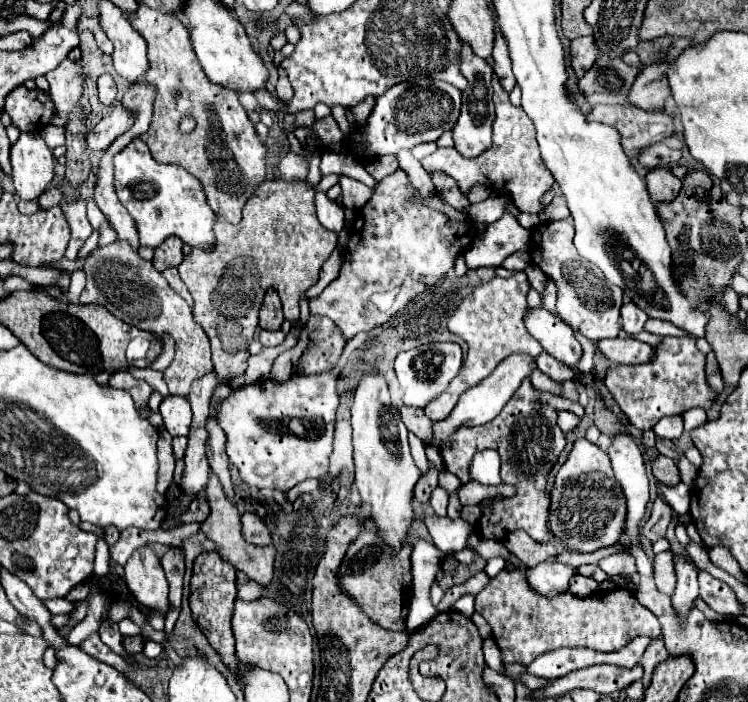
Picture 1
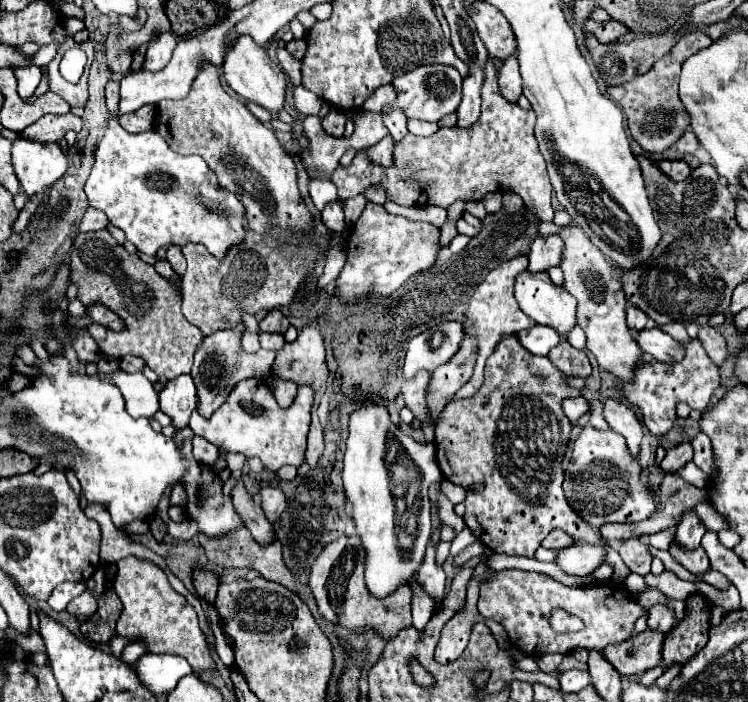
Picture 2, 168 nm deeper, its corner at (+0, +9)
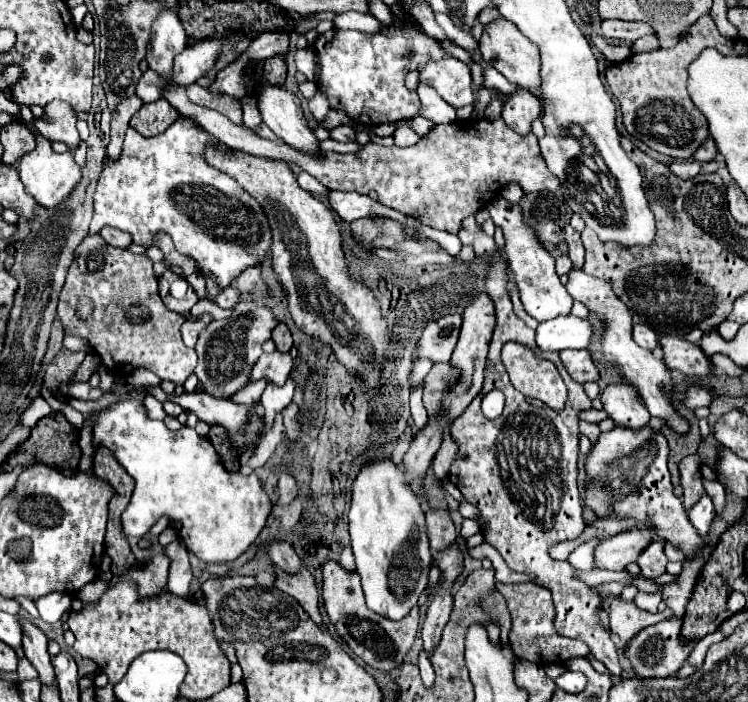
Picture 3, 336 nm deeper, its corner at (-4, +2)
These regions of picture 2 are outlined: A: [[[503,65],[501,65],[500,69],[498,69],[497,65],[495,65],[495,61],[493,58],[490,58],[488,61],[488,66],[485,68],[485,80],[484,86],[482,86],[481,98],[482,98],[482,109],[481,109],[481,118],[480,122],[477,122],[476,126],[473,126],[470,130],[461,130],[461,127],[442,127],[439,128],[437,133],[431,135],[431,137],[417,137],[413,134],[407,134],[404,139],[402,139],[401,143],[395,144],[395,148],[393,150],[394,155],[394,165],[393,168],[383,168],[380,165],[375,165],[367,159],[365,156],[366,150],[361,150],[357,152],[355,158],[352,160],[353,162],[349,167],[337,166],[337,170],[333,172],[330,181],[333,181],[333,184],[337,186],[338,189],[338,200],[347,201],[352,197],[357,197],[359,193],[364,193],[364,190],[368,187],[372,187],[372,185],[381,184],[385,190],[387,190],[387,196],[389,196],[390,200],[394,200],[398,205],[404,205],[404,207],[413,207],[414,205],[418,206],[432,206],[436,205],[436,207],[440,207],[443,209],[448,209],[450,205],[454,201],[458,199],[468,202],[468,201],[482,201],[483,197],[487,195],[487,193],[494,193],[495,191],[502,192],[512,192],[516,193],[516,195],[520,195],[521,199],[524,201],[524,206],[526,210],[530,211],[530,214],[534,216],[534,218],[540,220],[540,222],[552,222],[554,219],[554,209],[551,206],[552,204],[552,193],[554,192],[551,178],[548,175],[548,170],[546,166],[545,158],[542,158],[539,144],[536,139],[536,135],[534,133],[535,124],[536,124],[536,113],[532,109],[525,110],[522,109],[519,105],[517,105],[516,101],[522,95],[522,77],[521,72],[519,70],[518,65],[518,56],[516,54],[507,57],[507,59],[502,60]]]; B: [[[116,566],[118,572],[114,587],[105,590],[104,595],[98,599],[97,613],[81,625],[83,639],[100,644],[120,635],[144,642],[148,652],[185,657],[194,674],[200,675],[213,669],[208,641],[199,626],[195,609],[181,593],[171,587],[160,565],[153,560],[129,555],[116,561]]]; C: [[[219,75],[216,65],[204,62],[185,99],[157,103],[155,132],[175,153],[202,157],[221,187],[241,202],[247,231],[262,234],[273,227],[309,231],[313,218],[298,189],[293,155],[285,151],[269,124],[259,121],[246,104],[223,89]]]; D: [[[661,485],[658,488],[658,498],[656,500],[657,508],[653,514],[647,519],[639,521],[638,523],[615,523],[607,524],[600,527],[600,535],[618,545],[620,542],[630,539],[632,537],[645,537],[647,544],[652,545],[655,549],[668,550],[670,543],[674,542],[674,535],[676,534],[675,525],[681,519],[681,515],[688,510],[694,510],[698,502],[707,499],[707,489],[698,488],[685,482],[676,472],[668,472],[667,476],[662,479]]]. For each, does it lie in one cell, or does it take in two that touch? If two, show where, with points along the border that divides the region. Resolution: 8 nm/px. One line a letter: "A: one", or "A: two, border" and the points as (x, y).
A: two, border (498, 69), (497, 83), (500, 92), (510, 101), (515, 102)
B: two, border (113, 587), (121, 604), (121, 609), (115, 622), (116, 634)
C: one
D: two, border (674, 526), (669, 525), (646, 538)

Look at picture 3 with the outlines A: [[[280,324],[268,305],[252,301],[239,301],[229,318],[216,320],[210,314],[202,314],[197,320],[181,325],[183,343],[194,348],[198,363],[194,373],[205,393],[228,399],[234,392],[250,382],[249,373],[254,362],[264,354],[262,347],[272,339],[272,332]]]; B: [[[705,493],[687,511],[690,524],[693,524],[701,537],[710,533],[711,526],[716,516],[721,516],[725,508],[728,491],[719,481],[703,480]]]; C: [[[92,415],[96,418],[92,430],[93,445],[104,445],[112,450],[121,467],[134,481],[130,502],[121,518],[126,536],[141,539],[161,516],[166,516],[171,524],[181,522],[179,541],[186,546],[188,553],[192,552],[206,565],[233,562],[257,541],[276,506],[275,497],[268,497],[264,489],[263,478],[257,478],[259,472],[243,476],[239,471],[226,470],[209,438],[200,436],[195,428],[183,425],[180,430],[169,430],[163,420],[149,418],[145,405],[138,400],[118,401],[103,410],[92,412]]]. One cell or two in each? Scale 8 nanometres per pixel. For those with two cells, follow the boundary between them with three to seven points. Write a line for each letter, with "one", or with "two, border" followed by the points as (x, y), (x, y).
A: two, border (214, 319), (198, 334), (194, 347)
B: two, border (705, 492), (711, 496), (716, 515)
C: one

